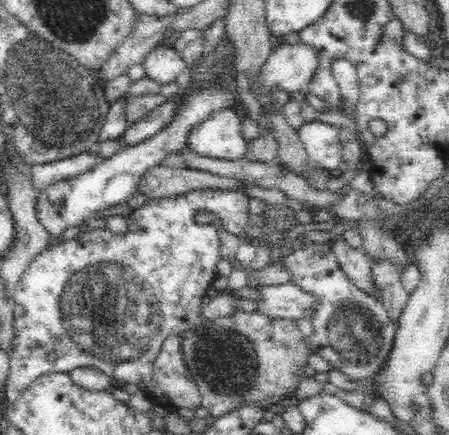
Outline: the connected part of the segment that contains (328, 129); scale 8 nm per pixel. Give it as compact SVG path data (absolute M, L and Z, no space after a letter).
M316 119L298 127L297 133L307 152L306 156L318 168L334 169L343 161L336 127Z

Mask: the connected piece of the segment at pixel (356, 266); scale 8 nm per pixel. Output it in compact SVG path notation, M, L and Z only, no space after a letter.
M342 237L332 241L334 253L337 254L338 262L341 263L348 278L369 297L380 297L381 290L374 283L371 260L366 253L361 249L352 248Z

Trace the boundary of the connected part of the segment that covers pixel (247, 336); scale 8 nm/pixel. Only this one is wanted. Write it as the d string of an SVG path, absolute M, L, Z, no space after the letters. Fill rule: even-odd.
M238 310L226 317L204 321L180 336L186 374L197 386L201 398L200 406L208 410L209 419L220 418L242 406L257 406L259 410L268 410L270 406L296 392L302 378L306 377L304 368L310 364L310 350L306 339L296 322L289 319Z

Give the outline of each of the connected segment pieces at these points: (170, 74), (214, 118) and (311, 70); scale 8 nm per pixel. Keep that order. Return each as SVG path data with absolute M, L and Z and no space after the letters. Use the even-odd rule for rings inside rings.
M156 45L142 59L144 76L160 86L168 86L187 67L172 46Z
M228 108L212 111L187 132L187 145L198 155L219 159L242 159L247 142L241 133L236 111Z
M304 42L282 43L274 48L262 66L262 81L274 90L280 87L289 93L307 92L310 80L320 68L320 49Z

